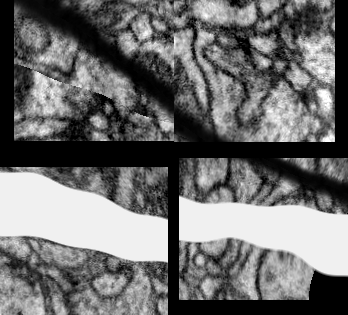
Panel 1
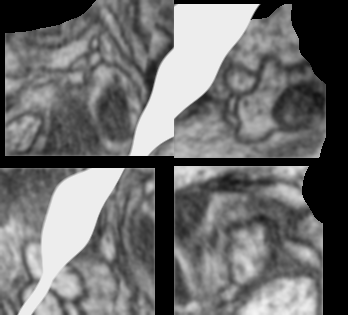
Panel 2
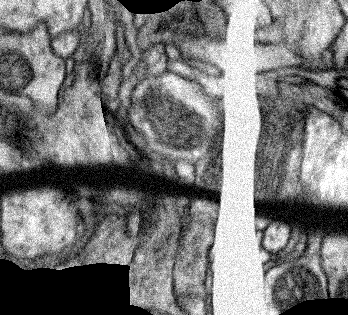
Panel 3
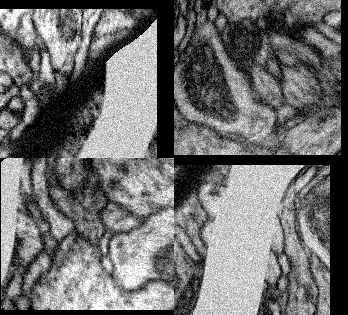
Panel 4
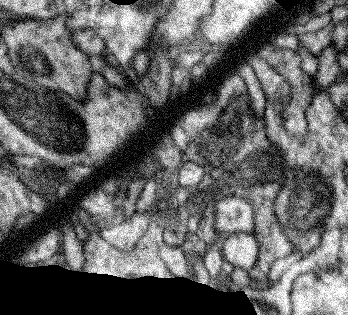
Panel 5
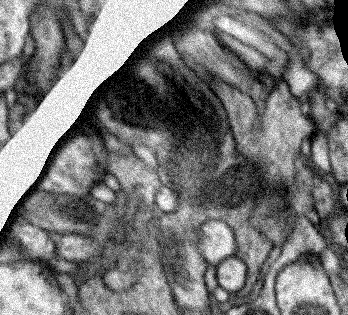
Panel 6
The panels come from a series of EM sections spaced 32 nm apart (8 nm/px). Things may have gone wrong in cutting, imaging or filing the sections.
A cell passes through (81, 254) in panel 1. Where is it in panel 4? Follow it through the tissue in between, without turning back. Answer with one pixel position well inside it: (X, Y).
(267, 85)

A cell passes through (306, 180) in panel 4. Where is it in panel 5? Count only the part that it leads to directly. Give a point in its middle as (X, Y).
(190, 174)

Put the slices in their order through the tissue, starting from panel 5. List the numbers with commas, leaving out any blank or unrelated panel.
5, 1, 6, 3, 2, 4

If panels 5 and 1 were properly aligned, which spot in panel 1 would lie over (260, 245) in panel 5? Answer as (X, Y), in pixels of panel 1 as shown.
(236, 193)

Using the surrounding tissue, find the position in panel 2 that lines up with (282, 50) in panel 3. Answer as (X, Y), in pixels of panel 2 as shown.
(33, 54)

